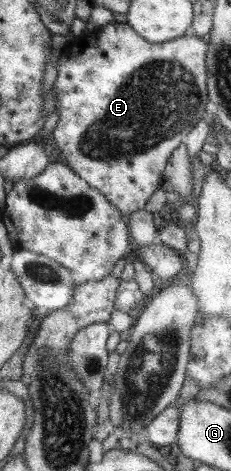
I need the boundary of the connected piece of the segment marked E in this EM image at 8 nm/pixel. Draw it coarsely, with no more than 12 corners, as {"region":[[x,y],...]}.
{"region":[[202,38],[58,55],[51,145],[127,216],[203,119]]}

